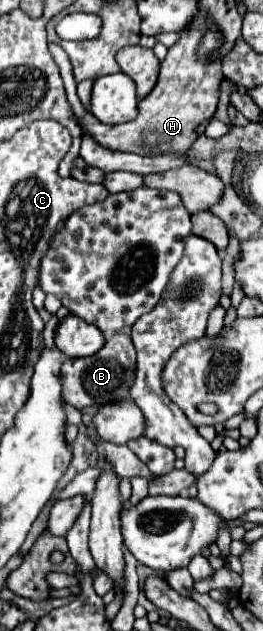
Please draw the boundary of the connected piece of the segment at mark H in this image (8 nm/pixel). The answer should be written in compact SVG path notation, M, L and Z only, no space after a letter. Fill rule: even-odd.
M179 34L179 42L169 48L167 58L161 62L161 74L155 88L139 102L139 114L133 122L125 124L103 124L93 114L85 112L83 104L77 98L77 82L73 76L73 68L69 62L69 56L59 44L49 44L49 52L53 54L61 78L65 82L67 98L75 110L75 118L79 124L85 126L85 130L105 148L119 150L119 152L133 152L139 156L157 156L157 154L173 154L181 152L185 154L189 146L197 140L195 128L199 122L213 118L217 108L217 92L219 82L223 80L221 74L221 62L215 62L211 66L205 66L205 60L197 62L195 50L197 50L197 38L199 34Z

